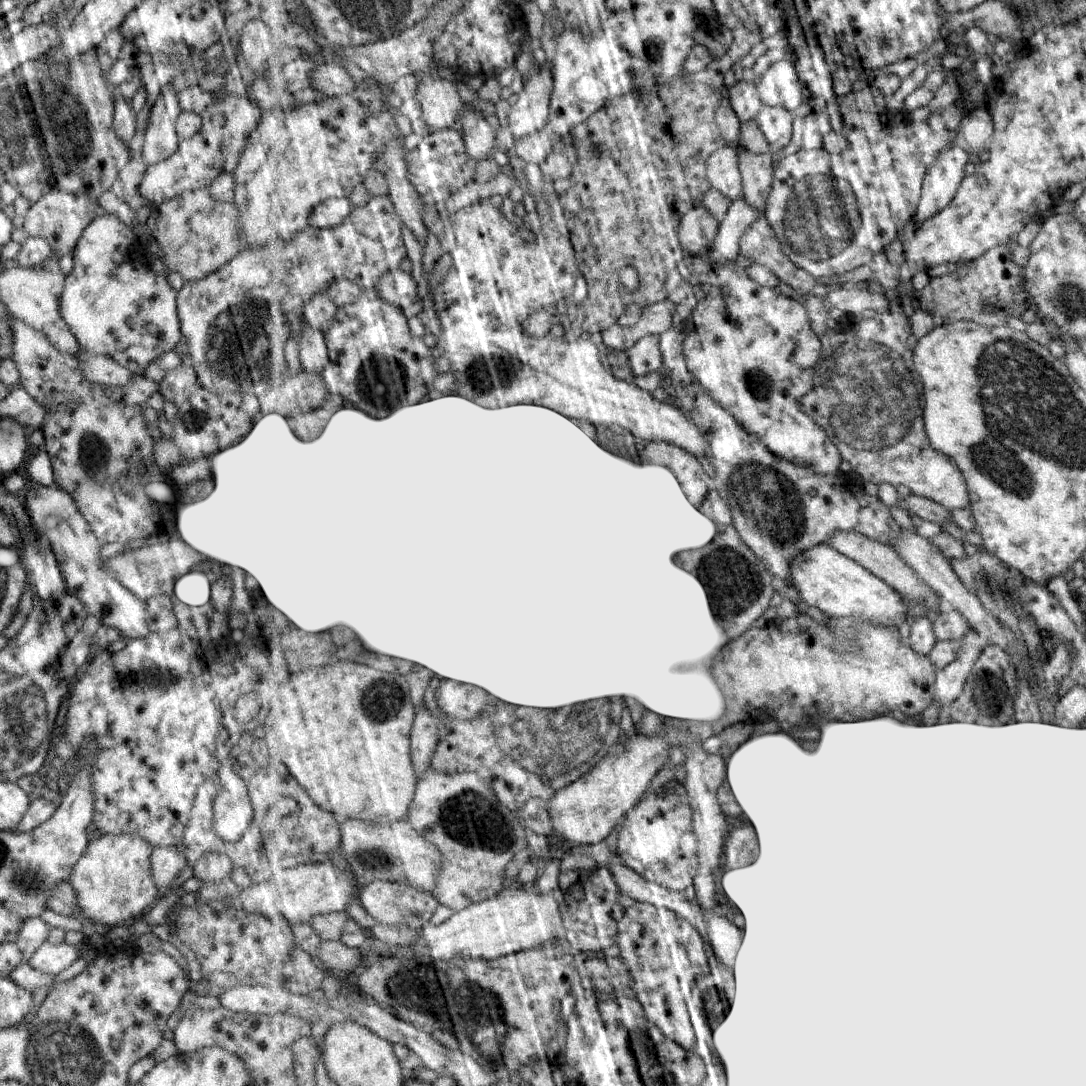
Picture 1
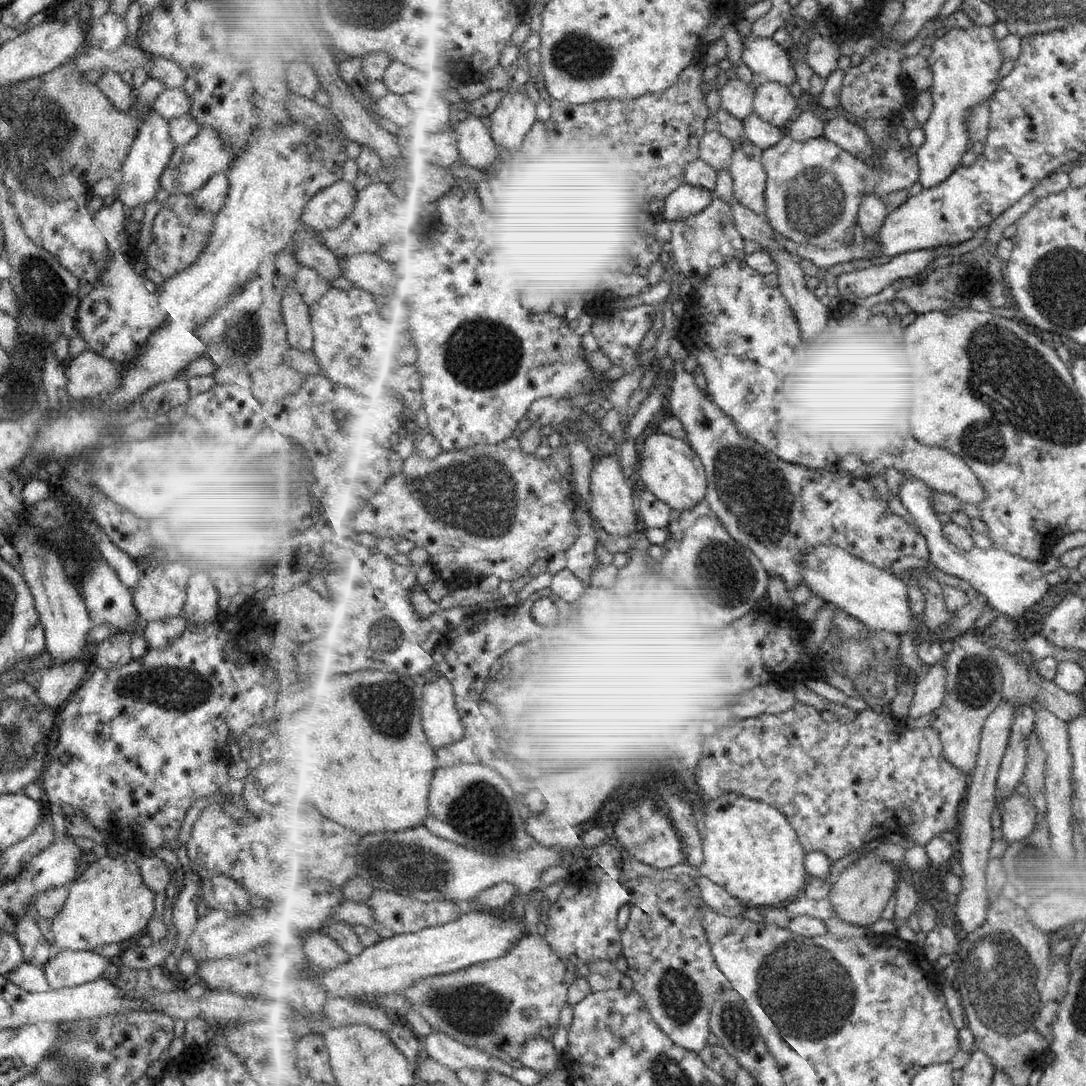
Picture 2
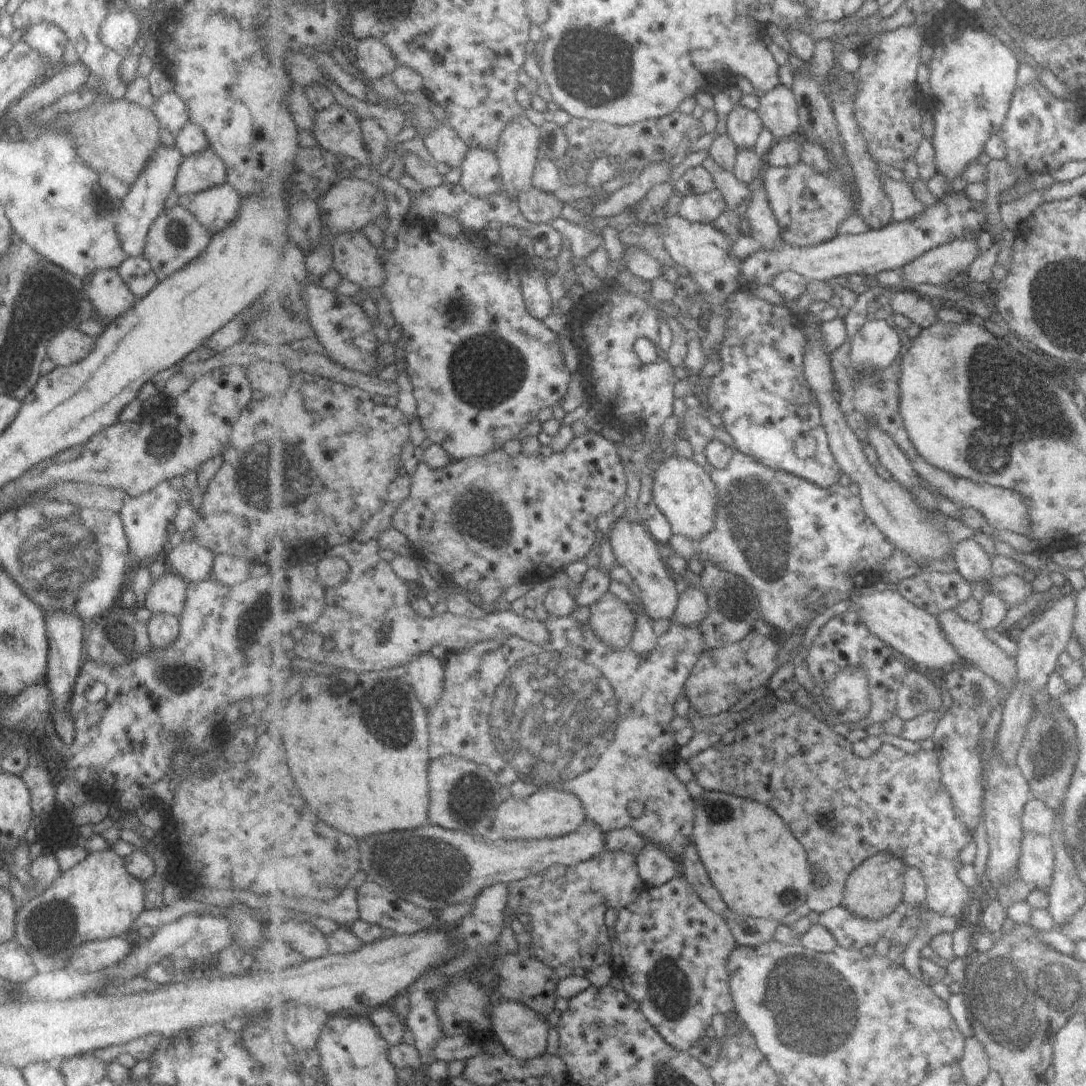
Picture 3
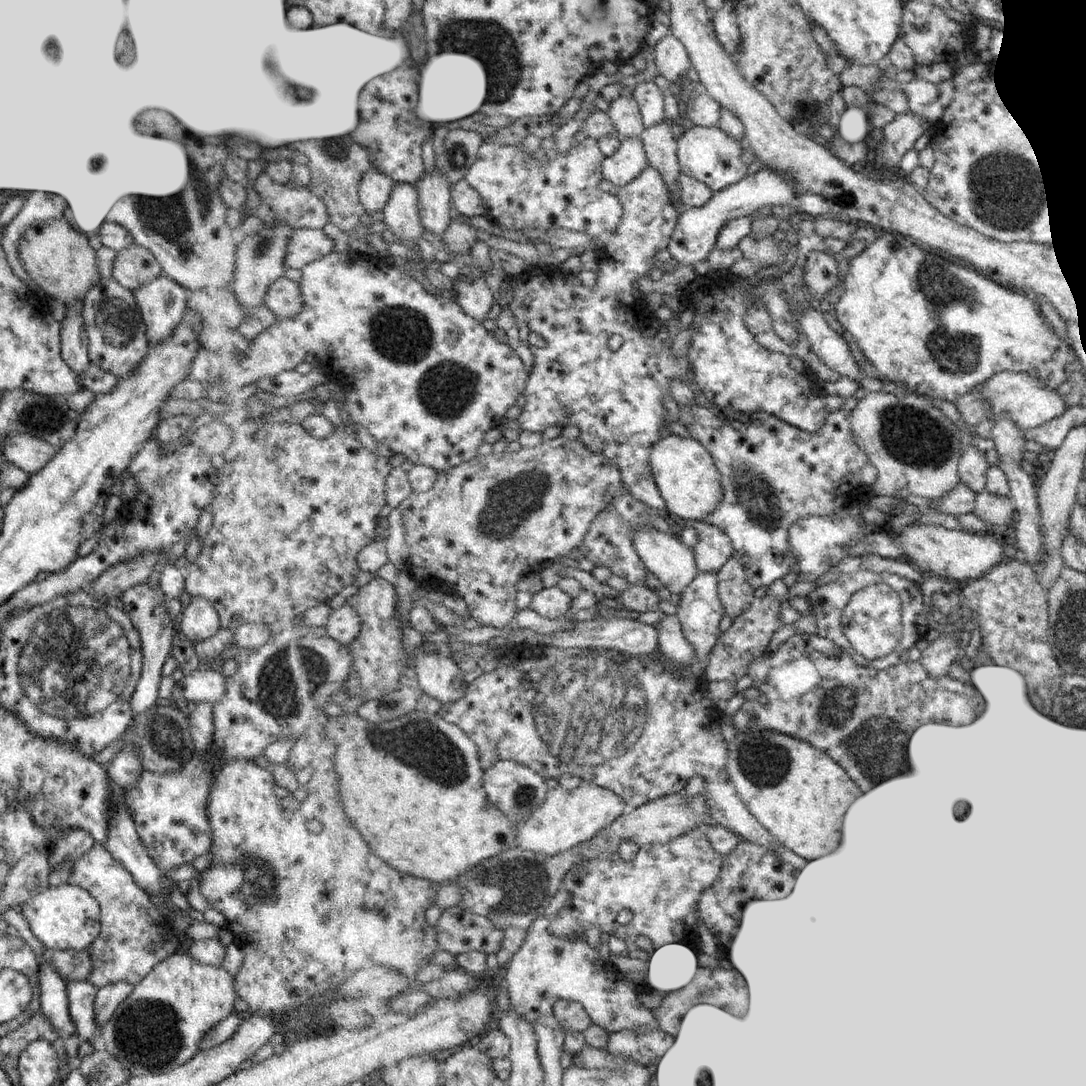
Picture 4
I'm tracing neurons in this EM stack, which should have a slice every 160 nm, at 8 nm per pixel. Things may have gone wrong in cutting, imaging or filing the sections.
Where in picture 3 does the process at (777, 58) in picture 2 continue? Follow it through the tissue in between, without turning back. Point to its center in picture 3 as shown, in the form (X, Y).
(628, 39)

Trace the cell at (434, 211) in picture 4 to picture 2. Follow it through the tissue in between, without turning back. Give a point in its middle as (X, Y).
(510, 122)

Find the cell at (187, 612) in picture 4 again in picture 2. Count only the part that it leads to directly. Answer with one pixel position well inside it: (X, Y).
(201, 606)

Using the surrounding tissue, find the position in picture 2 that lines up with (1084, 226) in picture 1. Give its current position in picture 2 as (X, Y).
(1077, 211)

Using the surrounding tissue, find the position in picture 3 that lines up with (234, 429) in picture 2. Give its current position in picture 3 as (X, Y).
(227, 414)

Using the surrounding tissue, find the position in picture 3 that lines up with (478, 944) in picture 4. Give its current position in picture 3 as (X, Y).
(389, 919)

